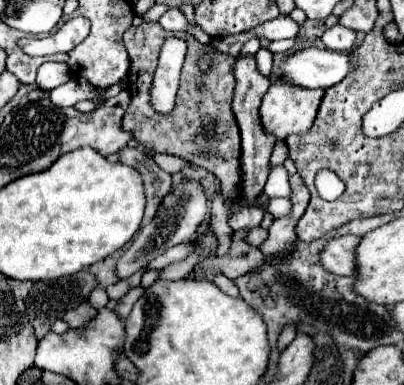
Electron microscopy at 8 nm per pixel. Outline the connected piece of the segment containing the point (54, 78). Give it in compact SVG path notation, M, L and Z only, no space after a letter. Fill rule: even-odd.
M46 62L38 68L36 86L44 92L50 92L52 88L58 88L60 84L66 84L70 80L70 68L64 62Z

